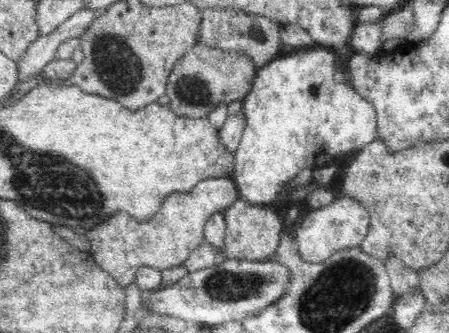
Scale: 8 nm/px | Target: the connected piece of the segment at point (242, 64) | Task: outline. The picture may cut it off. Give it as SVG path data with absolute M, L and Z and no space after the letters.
M197 42L178 60L167 78L165 95L170 99L169 108L182 117L207 118L220 104L243 100L250 92L259 66L238 51L224 51Z

